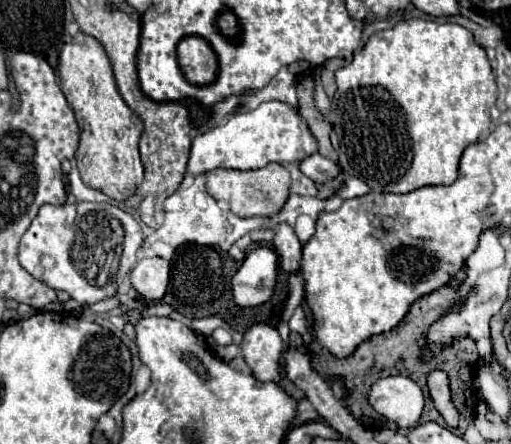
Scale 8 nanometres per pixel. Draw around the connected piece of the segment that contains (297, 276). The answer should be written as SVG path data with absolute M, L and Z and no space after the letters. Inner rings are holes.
M297 271L289 277L289 299L287 299L287 305L285 305L285 311L283 311L283 321L285 323L291 319L293 311L301 305L303 295L305 295L305 281L303 281L301 273Z

